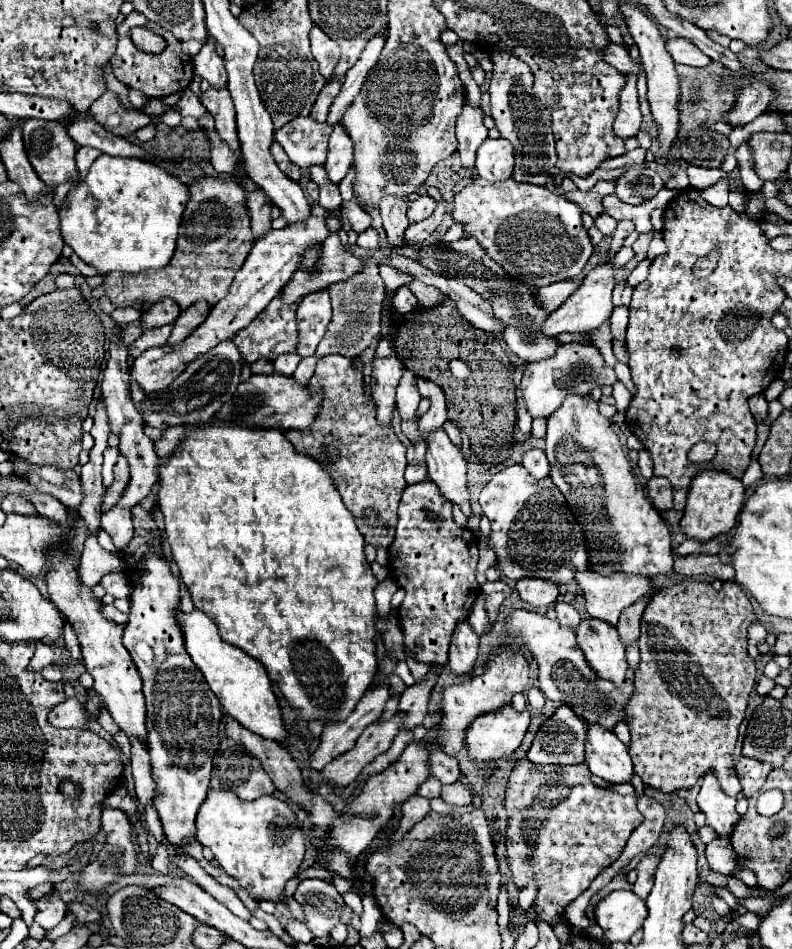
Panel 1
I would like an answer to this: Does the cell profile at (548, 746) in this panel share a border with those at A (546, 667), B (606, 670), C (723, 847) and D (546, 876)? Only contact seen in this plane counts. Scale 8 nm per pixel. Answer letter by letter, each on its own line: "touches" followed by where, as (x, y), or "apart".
A: touches (574, 712)
B: apart
C: apart
D: touches (555, 764)

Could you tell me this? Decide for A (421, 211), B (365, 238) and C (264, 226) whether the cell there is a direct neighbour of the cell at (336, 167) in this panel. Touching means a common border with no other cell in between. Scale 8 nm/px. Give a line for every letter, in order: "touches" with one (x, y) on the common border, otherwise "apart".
A: apart
B: apart
C: apart

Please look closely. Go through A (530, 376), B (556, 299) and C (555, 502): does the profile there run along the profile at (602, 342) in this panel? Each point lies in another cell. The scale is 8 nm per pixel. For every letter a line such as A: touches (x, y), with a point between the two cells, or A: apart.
A: touches (602, 356)
B: apart
C: apart

